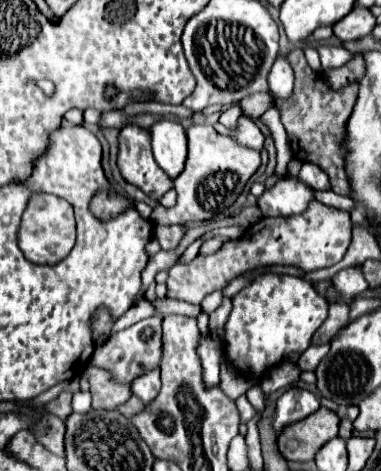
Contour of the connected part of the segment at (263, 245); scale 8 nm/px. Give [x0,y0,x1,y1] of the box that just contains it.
[168,200,352,304]

